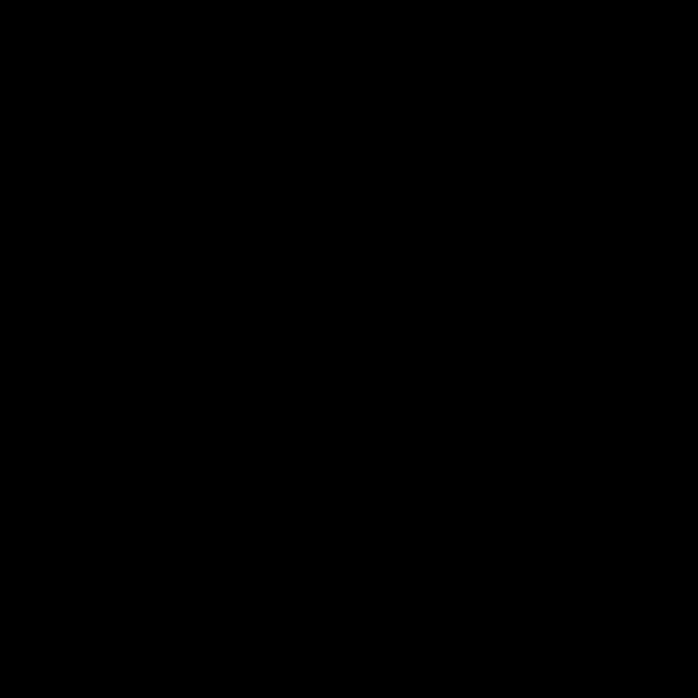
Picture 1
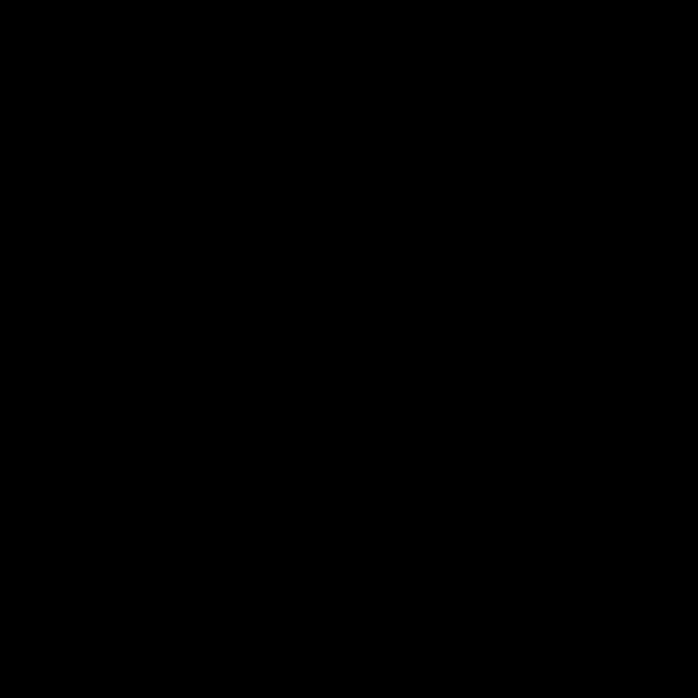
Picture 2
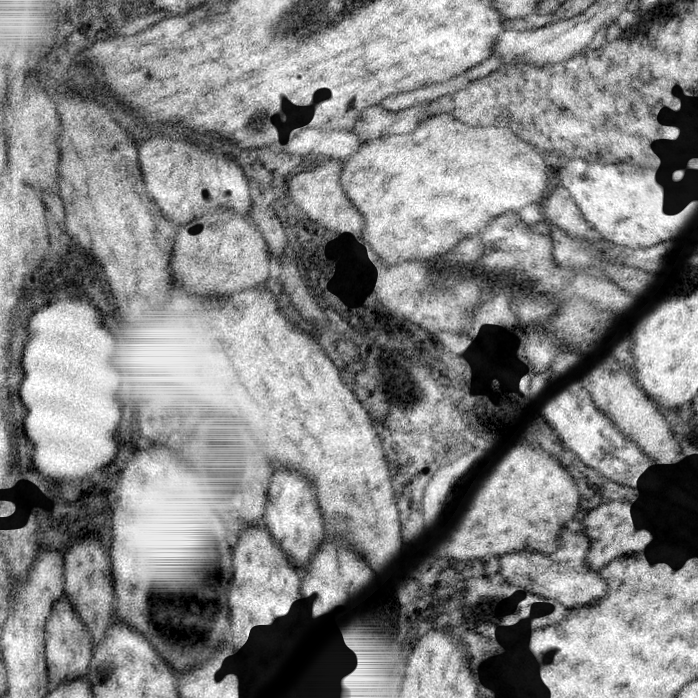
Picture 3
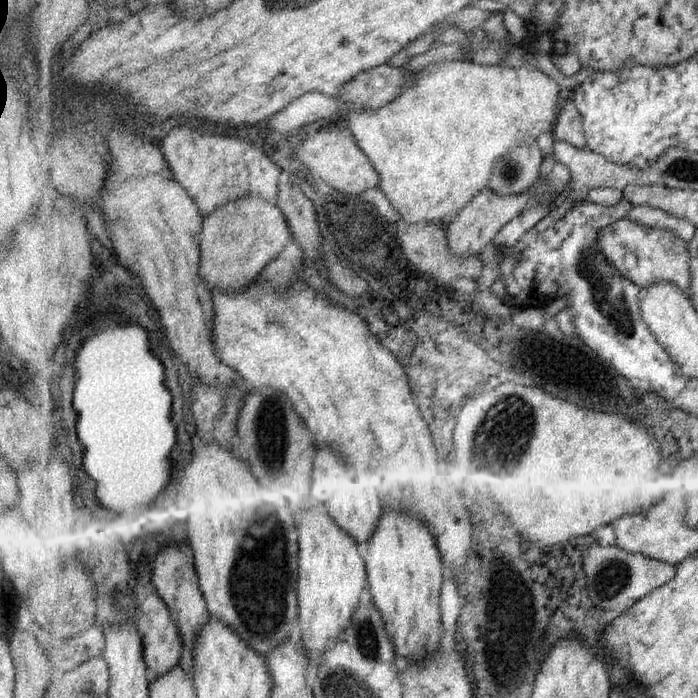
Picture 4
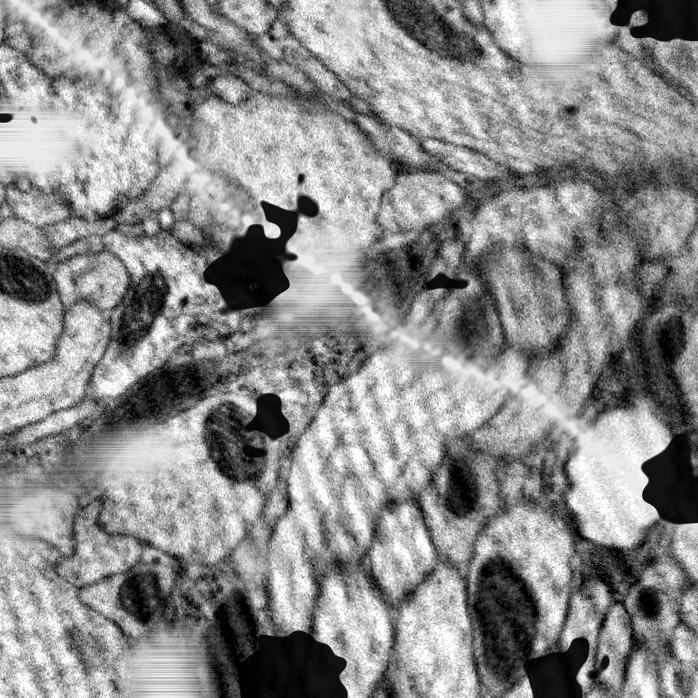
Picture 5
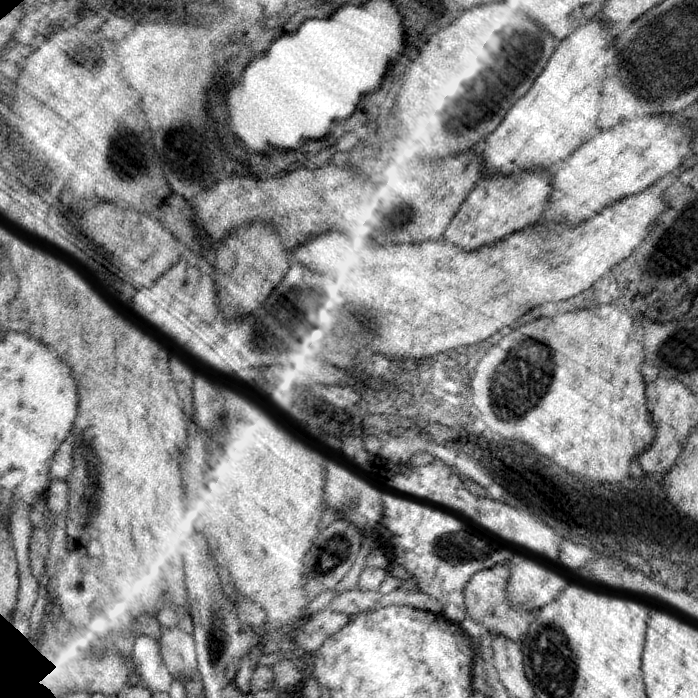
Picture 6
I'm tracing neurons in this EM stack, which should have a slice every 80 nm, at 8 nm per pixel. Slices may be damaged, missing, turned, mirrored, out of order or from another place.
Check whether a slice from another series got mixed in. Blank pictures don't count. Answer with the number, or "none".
none

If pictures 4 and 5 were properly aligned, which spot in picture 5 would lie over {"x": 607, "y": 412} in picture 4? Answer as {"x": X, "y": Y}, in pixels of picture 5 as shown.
{"x": 135, "y": 429}

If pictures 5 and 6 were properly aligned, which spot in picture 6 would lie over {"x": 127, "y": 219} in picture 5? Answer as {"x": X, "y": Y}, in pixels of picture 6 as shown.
{"x": 423, "y": 603}

